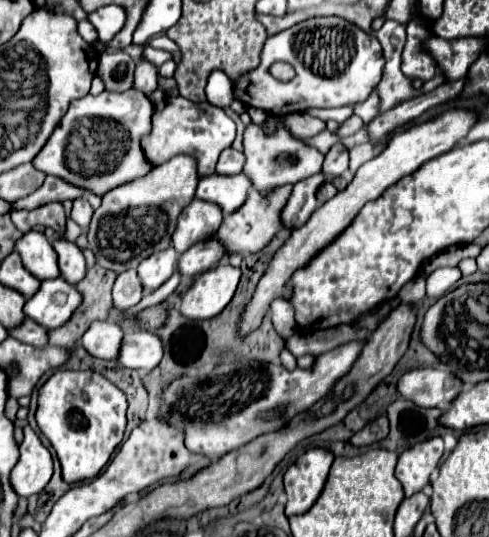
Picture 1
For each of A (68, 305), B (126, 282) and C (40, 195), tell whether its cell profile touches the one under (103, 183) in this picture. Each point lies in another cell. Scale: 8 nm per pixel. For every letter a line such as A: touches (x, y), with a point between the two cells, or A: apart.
A: apart
B: apart
C: touches (67, 182)

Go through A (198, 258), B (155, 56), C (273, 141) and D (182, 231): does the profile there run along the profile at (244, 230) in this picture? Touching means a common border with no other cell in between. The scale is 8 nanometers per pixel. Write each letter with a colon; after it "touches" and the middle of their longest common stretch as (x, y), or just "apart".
A: touches (223, 244)
B: apart
C: touches (271, 189)
D: touches (220, 226)

